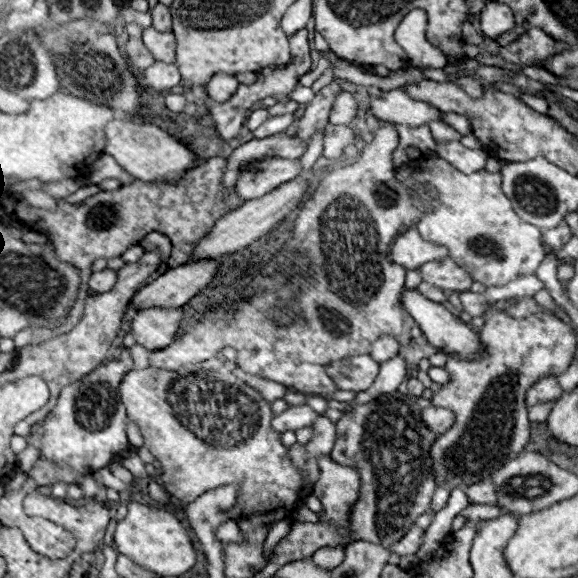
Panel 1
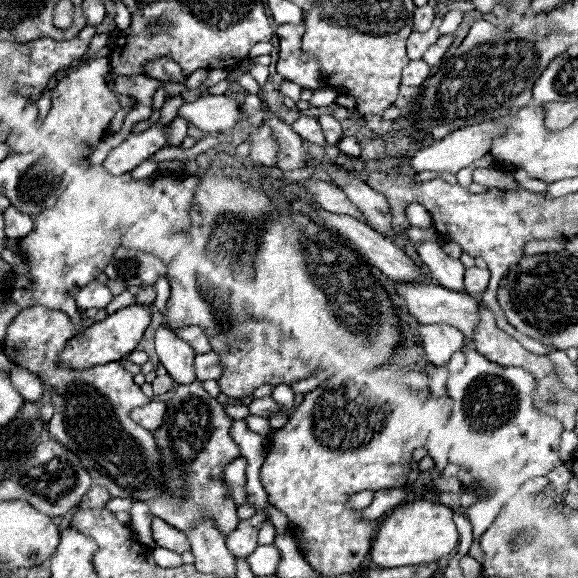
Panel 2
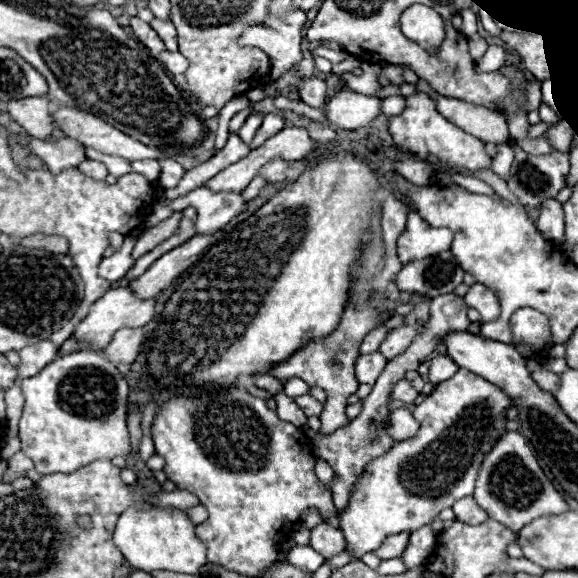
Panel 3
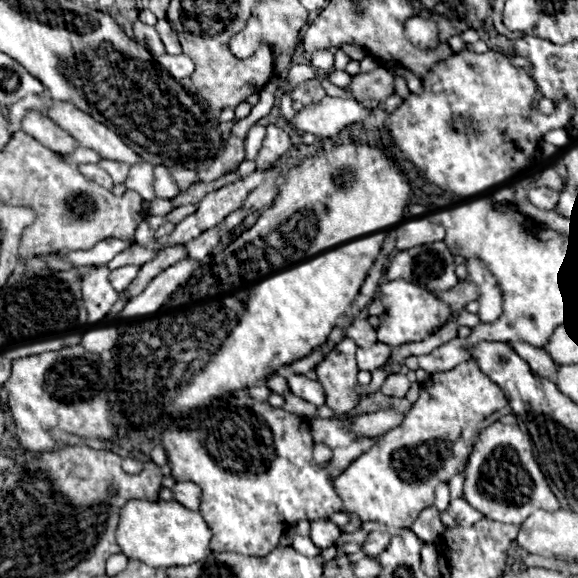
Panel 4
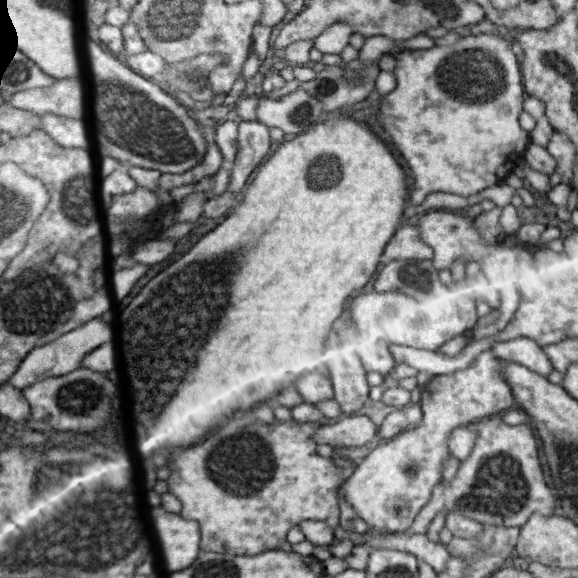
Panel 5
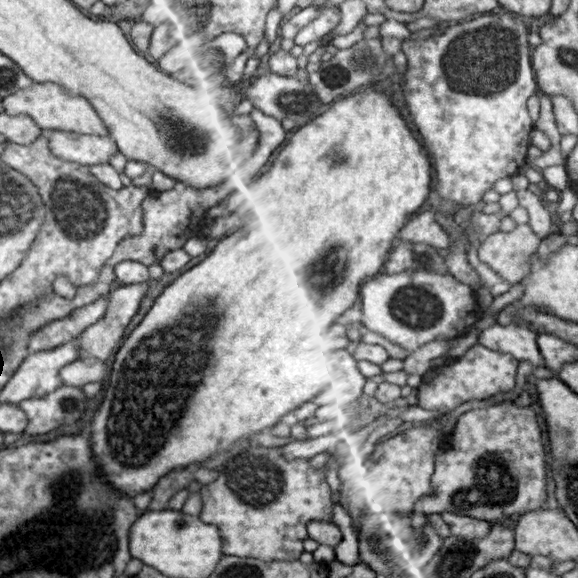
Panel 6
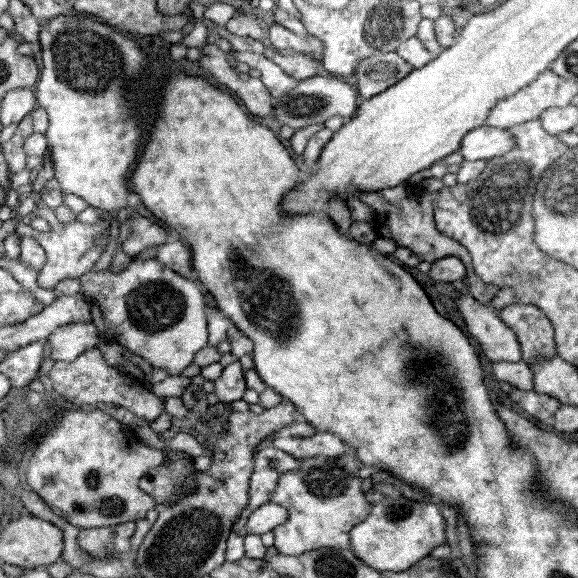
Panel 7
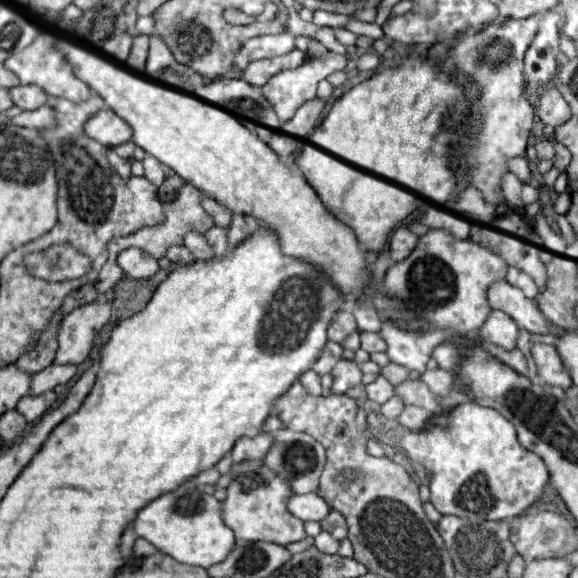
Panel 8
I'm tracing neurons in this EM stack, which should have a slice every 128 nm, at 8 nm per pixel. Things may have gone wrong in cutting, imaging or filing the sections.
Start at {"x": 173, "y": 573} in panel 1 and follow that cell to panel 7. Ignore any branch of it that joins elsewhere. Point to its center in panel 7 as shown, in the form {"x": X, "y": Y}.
{"x": 398, "y": 533}

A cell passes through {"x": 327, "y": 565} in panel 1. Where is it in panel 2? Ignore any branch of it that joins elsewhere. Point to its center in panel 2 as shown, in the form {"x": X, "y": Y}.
{"x": 242, "y": 541}

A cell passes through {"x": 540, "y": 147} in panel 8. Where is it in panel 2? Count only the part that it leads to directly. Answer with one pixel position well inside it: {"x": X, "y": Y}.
{"x": 32, "y": 182}

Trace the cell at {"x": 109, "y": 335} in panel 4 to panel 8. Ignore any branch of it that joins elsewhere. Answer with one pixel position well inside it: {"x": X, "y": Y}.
{"x": 46, "y": 380}

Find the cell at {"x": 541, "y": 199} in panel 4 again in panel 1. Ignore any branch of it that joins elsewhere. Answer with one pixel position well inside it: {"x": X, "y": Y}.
{"x": 556, "y": 237}

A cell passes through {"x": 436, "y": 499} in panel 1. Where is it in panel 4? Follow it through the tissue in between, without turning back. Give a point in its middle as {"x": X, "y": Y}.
{"x": 400, "y": 572}

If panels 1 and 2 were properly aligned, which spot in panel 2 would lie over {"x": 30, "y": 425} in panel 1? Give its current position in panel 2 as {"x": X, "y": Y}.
{"x": 553, "y": 430}

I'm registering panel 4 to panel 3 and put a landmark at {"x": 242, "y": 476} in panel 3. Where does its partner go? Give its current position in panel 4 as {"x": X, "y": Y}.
{"x": 239, "y": 469}

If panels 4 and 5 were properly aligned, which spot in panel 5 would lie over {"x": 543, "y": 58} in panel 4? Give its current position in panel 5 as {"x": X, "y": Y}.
{"x": 526, "y": 48}

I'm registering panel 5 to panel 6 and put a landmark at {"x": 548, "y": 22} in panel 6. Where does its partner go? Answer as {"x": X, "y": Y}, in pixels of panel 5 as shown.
{"x": 541, "y": 34}

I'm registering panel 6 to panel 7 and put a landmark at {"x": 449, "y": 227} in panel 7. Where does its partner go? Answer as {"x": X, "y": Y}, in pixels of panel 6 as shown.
{"x": 132, "y": 235}

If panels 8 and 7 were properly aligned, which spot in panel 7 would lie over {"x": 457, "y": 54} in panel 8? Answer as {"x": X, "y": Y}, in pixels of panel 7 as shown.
{"x": 116, "y": 45}

